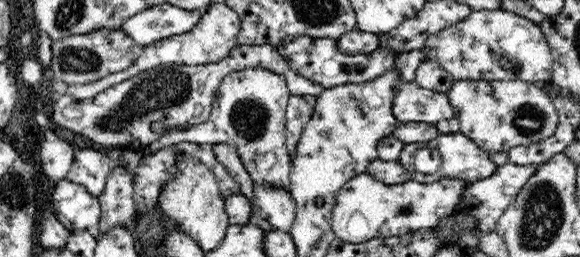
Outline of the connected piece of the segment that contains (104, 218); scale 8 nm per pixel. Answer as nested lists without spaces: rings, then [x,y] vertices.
[[[121,164],[114,165],[107,176],[104,192],[99,196],[101,206],[98,234],[106,234],[114,226],[125,226],[134,219],[134,183],[132,174]]]

